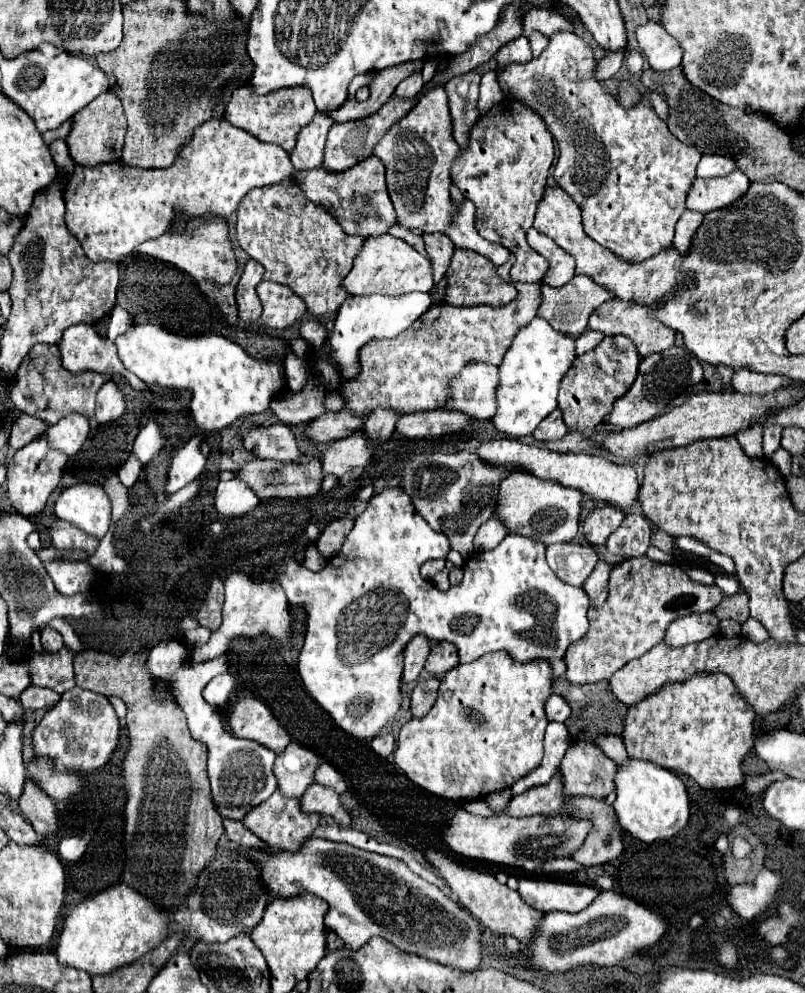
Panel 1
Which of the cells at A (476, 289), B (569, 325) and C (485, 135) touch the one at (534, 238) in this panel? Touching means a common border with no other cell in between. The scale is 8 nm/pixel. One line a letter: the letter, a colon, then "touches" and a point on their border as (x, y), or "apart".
A: apart
B: touches (555, 286)
C: touches (538, 252)

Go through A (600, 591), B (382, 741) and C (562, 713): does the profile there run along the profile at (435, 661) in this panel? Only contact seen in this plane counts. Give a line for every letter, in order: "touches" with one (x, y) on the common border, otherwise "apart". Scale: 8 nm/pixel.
A: apart
B: apart
C: apart

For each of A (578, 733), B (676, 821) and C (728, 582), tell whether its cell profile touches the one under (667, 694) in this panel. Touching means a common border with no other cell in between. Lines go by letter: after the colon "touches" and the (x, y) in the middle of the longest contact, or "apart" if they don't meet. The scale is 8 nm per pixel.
A: touches (623, 720)
B: touches (652, 761)
C: apart

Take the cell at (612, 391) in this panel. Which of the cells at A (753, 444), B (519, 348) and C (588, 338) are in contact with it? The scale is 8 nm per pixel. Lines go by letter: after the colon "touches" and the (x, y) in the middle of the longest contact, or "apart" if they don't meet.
A: apart
B: touches (558, 393)
C: touches (593, 348)

